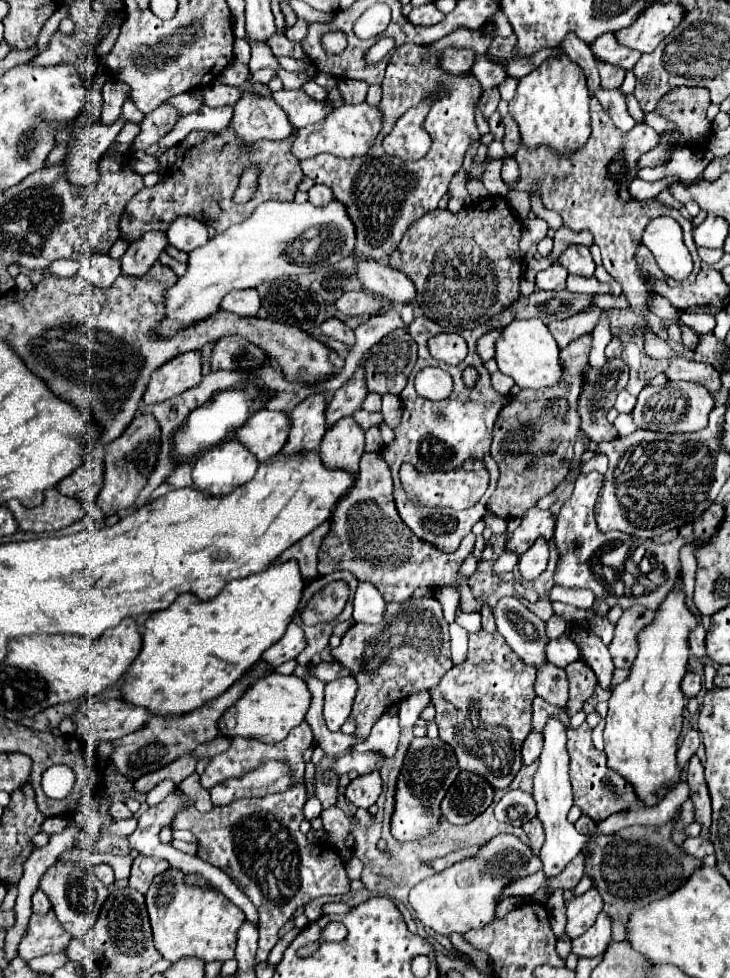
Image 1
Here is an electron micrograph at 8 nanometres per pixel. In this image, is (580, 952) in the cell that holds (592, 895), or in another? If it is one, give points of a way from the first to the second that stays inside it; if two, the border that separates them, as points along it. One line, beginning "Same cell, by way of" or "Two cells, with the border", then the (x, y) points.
Two cells, with the border (571, 940), (574, 940), (575, 938), (581, 936), (581, 934), (584, 934), (595, 923), (597, 916), (602, 911)

